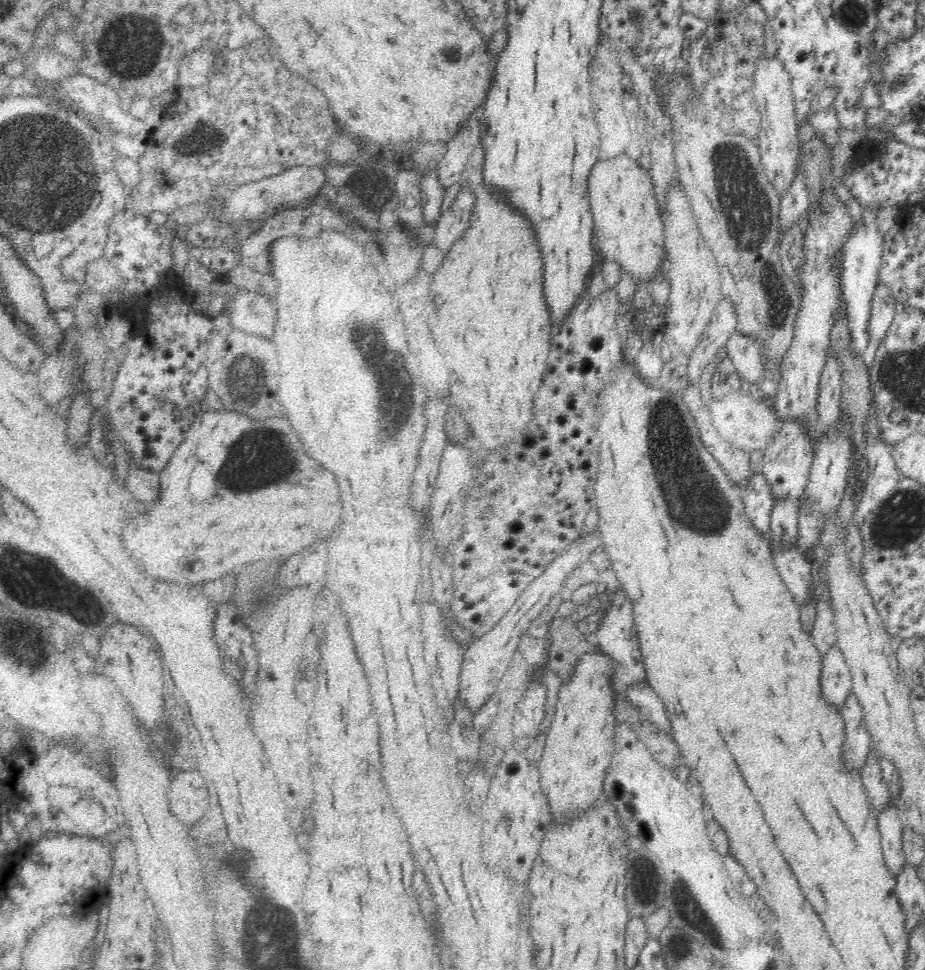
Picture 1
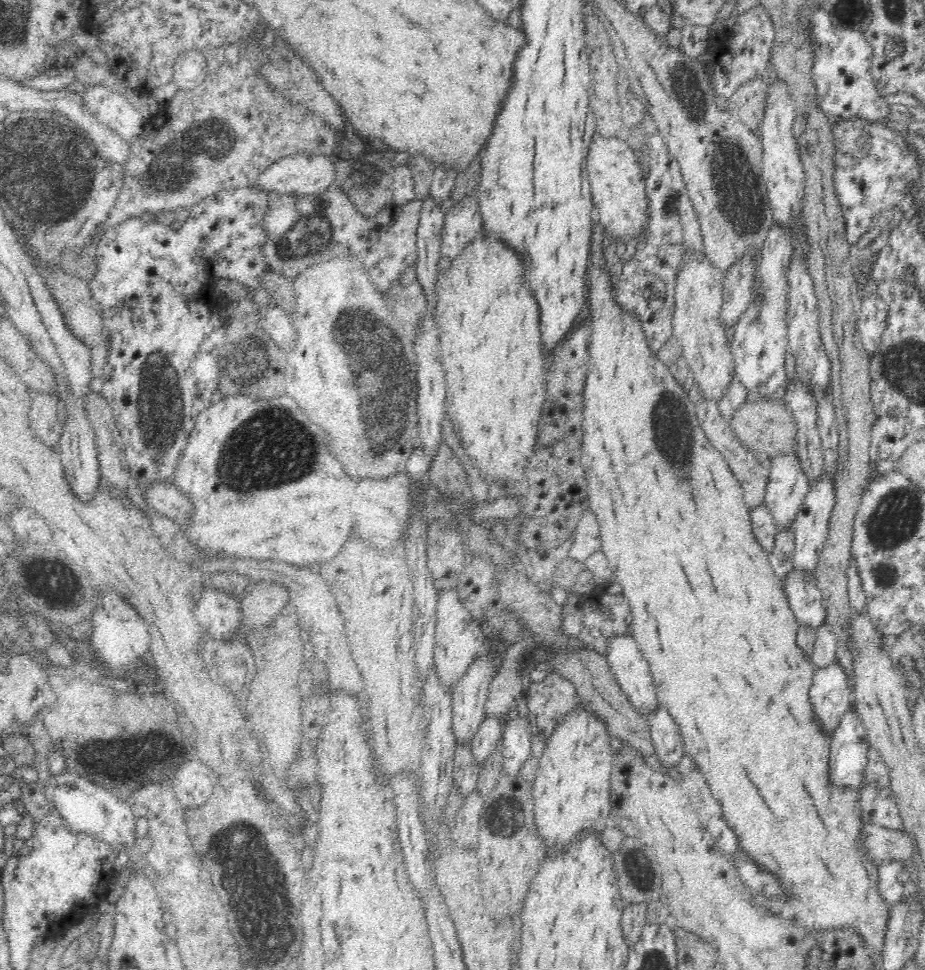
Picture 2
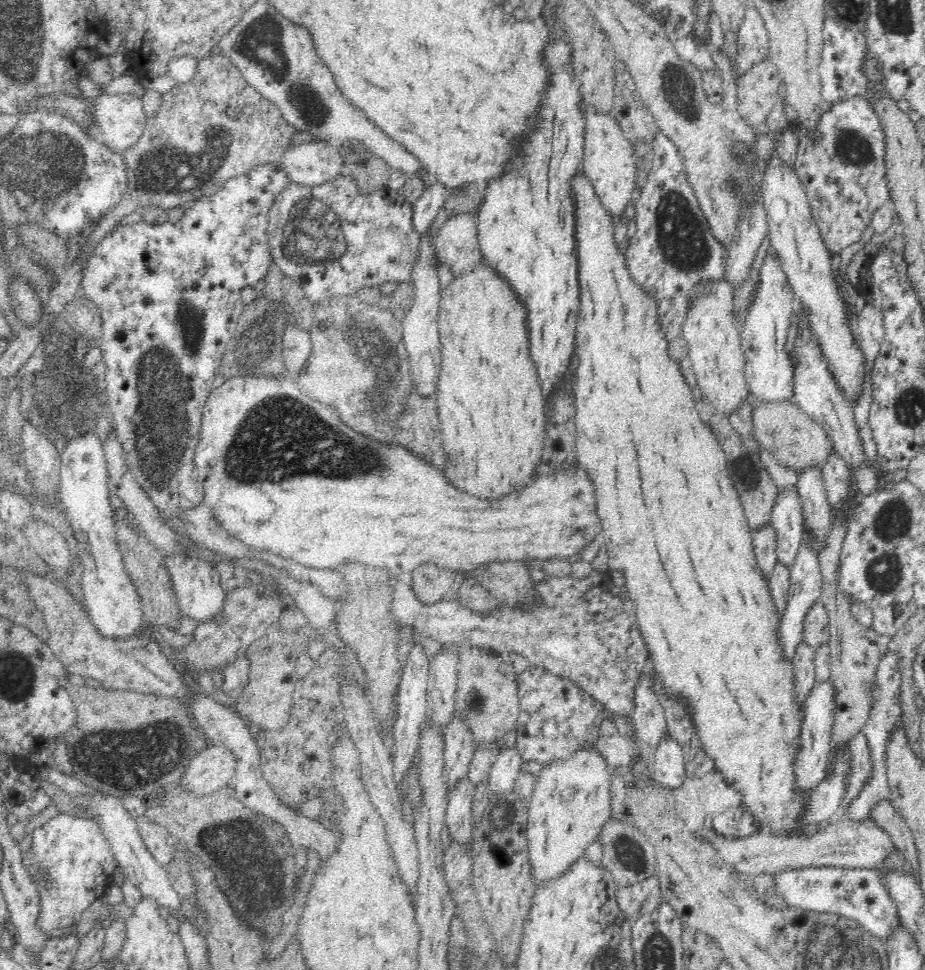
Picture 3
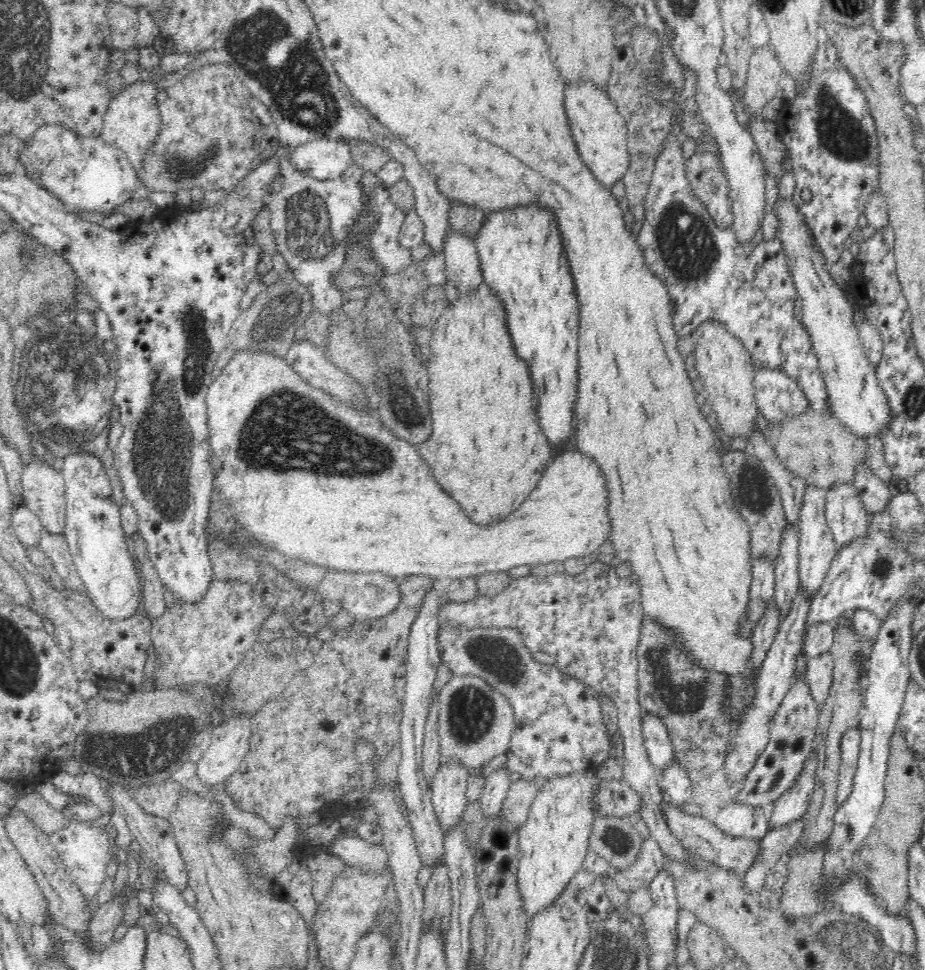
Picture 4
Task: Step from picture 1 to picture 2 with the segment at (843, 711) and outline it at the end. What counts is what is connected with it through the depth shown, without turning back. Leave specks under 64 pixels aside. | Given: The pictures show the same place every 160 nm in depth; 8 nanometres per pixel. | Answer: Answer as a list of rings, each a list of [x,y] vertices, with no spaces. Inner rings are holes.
[[[854,708],[844,713],[837,727],[830,742],[830,781],[838,787],[860,789],[868,764],[867,730]]]

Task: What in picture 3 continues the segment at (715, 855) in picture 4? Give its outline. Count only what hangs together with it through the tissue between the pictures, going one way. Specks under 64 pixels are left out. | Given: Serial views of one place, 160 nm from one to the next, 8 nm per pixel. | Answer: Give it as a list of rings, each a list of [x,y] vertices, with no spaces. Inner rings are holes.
[[[872,819],[863,821],[826,822],[813,833],[806,836],[780,836],[776,834],[758,835],[753,833],[748,837],[730,839],[722,837],[715,830],[699,831],[694,835],[704,839],[716,847],[716,852],[722,857],[722,862],[743,875],[755,877],[760,873],[777,873],[800,867],[842,867],[857,869],[876,869],[876,866],[892,854],[896,847],[891,836]]]

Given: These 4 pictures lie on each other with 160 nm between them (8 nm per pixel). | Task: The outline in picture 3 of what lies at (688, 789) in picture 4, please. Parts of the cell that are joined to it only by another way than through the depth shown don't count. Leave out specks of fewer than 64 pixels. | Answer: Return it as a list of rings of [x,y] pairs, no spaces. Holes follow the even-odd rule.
[[[669,735],[655,746],[652,778],[662,787],[672,791],[681,786],[686,779],[682,747]]]

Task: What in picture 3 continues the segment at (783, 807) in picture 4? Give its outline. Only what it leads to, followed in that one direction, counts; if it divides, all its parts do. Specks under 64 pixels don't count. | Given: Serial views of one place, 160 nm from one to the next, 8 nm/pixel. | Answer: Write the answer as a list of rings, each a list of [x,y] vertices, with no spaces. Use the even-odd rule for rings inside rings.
[[[830,678],[819,683],[814,683],[805,700],[803,721],[800,726],[799,748],[796,754],[796,762],[794,762],[796,793],[810,791],[810,794],[812,794],[812,790],[814,790],[815,786],[826,775],[828,754],[830,754],[830,742],[832,742],[833,734],[834,708],[836,708],[834,685],[832,685]]]

